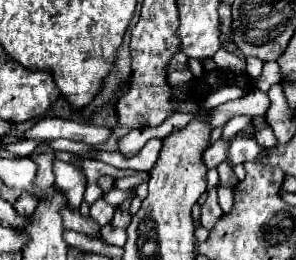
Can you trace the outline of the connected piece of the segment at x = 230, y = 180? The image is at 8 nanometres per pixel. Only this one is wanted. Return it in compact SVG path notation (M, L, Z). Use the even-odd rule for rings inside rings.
M228 162L220 163L216 169L219 174L220 186L233 188L239 182Z

